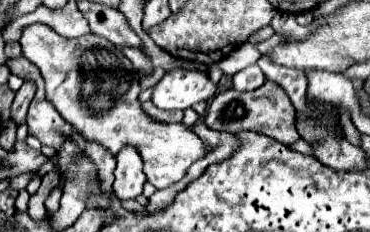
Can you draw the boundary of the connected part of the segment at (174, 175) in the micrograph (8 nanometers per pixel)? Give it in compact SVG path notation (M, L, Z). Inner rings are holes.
M37 22L23 28L19 44L23 56L41 70L47 100L63 120L75 126L81 138L99 142L111 154L117 154L125 144L137 146L145 162L143 172L157 190L185 178L189 166L207 156L209 150L193 128L183 122L155 122L149 114L143 114L143 108L139 106L139 72L123 50L105 38L91 32L79 38L63 38L51 26Z

